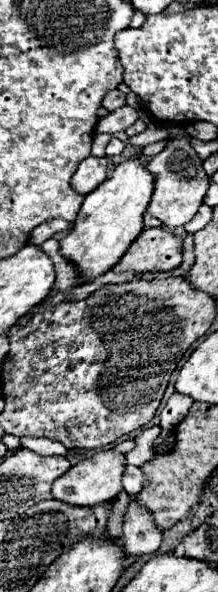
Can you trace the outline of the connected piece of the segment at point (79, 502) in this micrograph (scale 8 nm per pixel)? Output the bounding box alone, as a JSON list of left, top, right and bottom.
[53,450,125,506]

